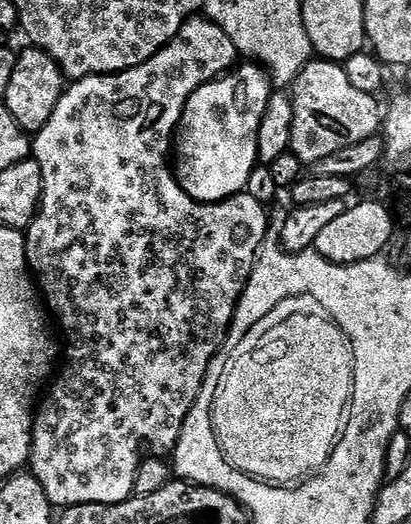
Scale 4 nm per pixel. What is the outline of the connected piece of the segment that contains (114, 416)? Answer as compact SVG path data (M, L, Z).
M192 16L184 22L179 33L167 43L166 46L161 47L160 50L153 55L149 60L145 60L141 65L134 66L128 70L123 70L119 74L94 74L88 78L81 78L72 81L66 87L61 96L61 100L57 104L57 108L53 108L53 116L49 116L49 124L45 124L45 128L41 128L39 133L34 135L33 138L33 161L41 168L41 176L43 177L43 200L38 210L35 211L35 218L30 226L26 227L25 237L27 240L27 265L30 273L33 275L34 281L37 283L37 289L40 295L43 295L46 307L53 310L54 314L59 320L59 330L63 333L63 350L61 346L61 365L58 367L57 373L54 375L53 381L50 383L49 391L51 395L44 397L38 403L35 411L35 427L31 430L31 460L29 463L30 473L41 484L41 488L45 488L45 496L51 501L52 507L66 508L69 506L80 506L81 504L117 504L118 502L125 502L128 498L135 494L134 481L137 480L138 469L141 468L143 461L148 458L163 458L170 455L174 451L175 446L179 443L179 438L185 433L183 426L187 422L187 417L191 414L191 409L195 406L195 401L200 398L204 393L203 381L207 378L207 369L212 366L216 361L215 353L219 350L219 345L223 342L223 333L230 328L231 322L236 321L235 308L242 296L244 288L246 288L247 281L250 279L250 272L255 264L255 257L258 255L263 239L268 237L269 230L267 230L267 214L265 206L244 192L236 194L234 198L229 198L225 202L218 204L200 204L193 202L191 197L183 193L182 188L178 182L175 181L175 175L172 167L168 165L169 156L163 152L159 152L159 148L165 146L170 147L173 139L179 129L179 121L183 118L183 109L187 103L187 98L193 92L197 92L197 88L201 88L207 82L214 82L220 76L228 73L236 65L235 58L237 59L237 51L233 40L229 40L229 36L225 36L225 32L212 22L206 16Z

